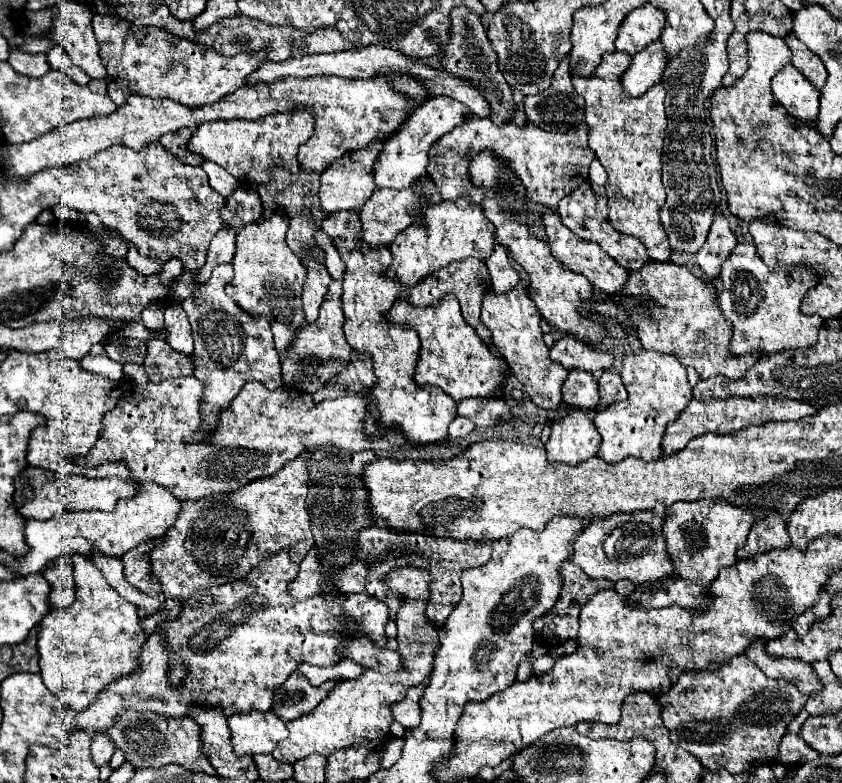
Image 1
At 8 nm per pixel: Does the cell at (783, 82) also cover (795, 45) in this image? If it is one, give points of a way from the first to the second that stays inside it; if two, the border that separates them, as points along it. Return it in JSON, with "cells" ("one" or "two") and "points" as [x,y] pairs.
{"cells":"two","points":[[791,63],[820,91]]}

